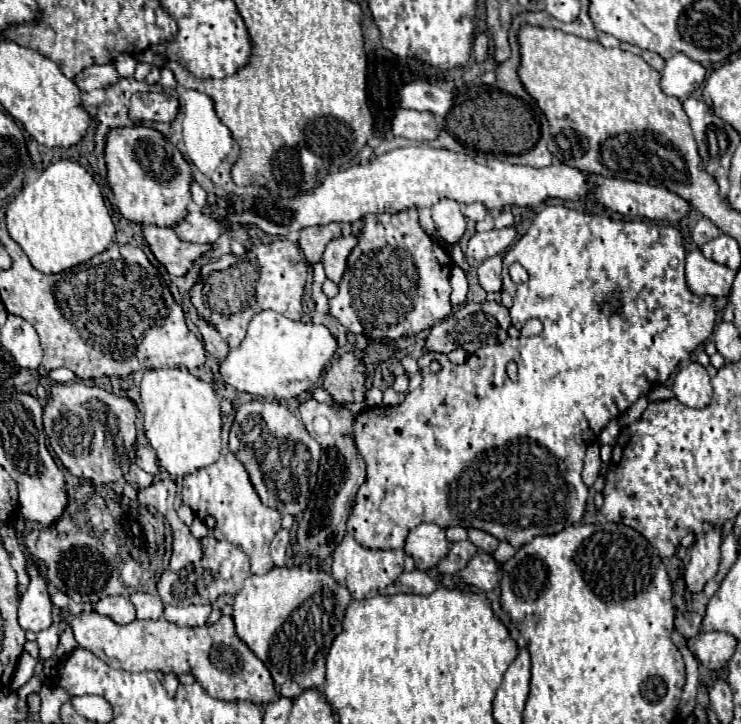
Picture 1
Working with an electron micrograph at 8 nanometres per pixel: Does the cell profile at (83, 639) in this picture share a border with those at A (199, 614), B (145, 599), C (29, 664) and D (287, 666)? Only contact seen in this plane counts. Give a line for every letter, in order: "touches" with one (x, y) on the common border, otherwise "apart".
A: touches (179, 625)
B: touches (148, 619)
C: apart
D: touches (253, 653)

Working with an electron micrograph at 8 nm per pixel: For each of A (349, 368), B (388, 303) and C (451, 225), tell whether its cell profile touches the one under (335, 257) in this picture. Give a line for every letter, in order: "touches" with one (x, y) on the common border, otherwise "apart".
A: apart
B: touches (346, 259)
C: apart

